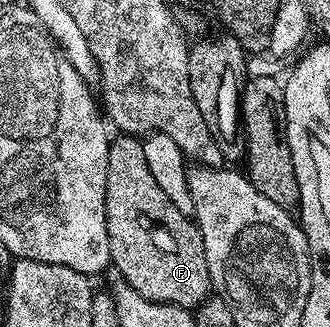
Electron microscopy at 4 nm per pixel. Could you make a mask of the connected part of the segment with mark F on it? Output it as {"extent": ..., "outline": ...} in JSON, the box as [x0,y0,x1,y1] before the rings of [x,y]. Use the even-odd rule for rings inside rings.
{"extent":[106,135,212,310],"outline":[[[118,135],[110,142],[106,180],[106,226],[111,266],[115,270],[118,268],[117,276],[127,281],[136,291],[140,291],[140,295],[144,295],[149,301],[179,305],[188,310],[193,310],[211,296],[212,282],[197,224],[187,214],[179,211],[172,199],[164,195],[164,191],[160,191],[160,183],[156,183],[156,179],[152,179],[152,171],[148,171],[148,159],[144,159],[142,142],[134,135]]]}

